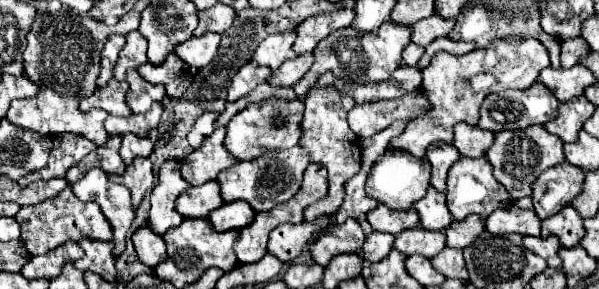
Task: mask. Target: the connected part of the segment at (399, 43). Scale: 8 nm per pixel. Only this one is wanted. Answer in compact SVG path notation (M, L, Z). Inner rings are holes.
M392 21L382 23L376 33L358 33L352 27L340 29L336 33L330 33L320 45L314 49L314 65L310 71L294 85L296 95L304 97L310 87L316 83L316 79L326 73L326 71L336 71L336 77L342 77L344 81L352 81L358 85L368 85L368 83L380 83L386 81L400 65L402 65L402 51L410 43L410 27L406 25L392 25ZM344 45L344 67L334 65L338 61L338 47Z

